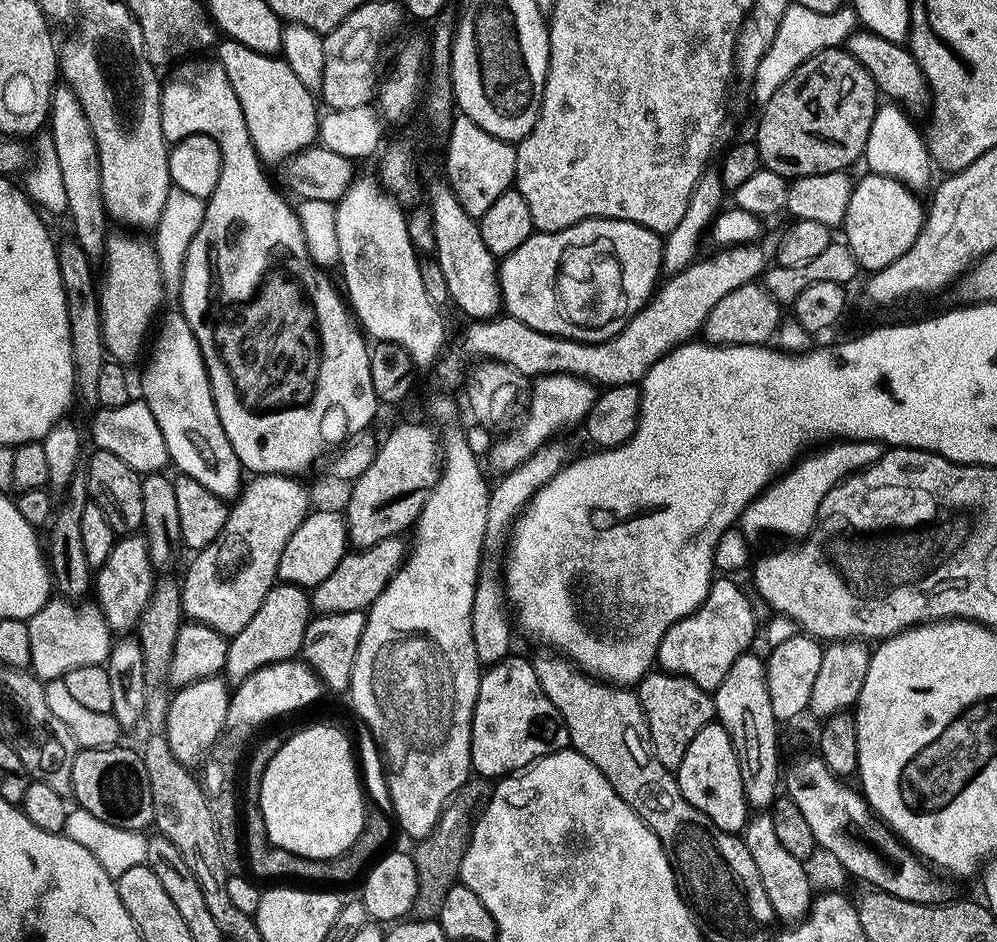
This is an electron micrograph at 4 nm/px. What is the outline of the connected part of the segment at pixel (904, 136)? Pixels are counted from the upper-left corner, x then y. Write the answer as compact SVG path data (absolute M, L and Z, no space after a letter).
M881 103L876 110L876 117L870 126L870 134L866 138L863 163L868 163L867 171L877 176L894 178L913 190L921 190L932 180L934 161L928 155L925 137L912 125L905 109L899 103Z

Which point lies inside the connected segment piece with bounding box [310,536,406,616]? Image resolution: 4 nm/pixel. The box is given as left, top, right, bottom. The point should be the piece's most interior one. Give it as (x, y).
(362, 574)

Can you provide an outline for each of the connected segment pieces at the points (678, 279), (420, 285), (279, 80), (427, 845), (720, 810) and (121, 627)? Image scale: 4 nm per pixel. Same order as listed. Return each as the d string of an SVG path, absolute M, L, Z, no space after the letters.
M753 242L721 247L706 260L697 259L680 272L671 273L668 281L665 279L655 289L648 303L632 315L628 325L617 336L599 344L551 336L526 326L526 322L501 314L490 320L469 323L464 332L464 348L470 355L476 356L472 358L497 360L525 378L561 372L567 376L580 376L597 386L639 385L654 362L680 345L689 343L695 337L692 335L703 329L710 310L718 306L720 299L726 298L730 290L738 290L738 286L753 283L765 271L770 256L759 246L759 243Z
M366 176L357 177L348 187L346 194L336 204L336 230L339 246L339 267L344 276L344 290L357 323L375 341L393 341L408 351L418 368L432 367L443 353L446 340L444 320L432 302L420 264L403 214L403 207L383 191L379 181Z
M225 39L223 43L219 45L221 48L218 59L226 70L226 78L230 78L230 86L234 86L234 94L238 94L248 133L261 161L268 166L280 166L285 160L299 154L302 149L313 147L318 136L318 111L316 112L316 104L312 101L315 100L313 93L309 92L306 86L302 86L302 82L298 82L298 74L294 74L294 70L290 70L290 66L282 58L251 52L236 40Z
M469 779L466 784L462 785L451 803L445 807L433 831L415 845L417 846L414 859L418 870L418 894L414 912L417 917L439 917L442 898L446 898L452 885L460 880L460 863L474 831L474 816L471 816L472 796L484 798L489 795L489 792L490 784L487 779Z
M719 722L707 724L698 730L682 762L674 769L674 775L686 802L706 814L706 818L710 818L718 830L743 833L750 819L750 809L742 786L742 770L730 734L726 734Z
M140 534L117 539L110 558L94 576L94 600L113 633L128 634L131 628L133 631L139 625L140 615L152 597L153 583L154 569L150 562L147 539Z

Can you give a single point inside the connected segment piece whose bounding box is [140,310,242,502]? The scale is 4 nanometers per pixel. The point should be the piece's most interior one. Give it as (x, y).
(176, 386)

